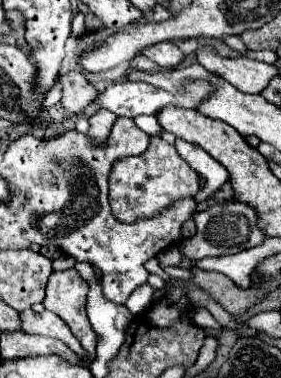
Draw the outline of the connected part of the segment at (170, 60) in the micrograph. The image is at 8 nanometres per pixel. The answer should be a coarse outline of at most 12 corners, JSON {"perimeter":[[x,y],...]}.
{"perimeter":[[159,43],[143,55],[163,69],[177,67],[185,55],[177,43]]}

